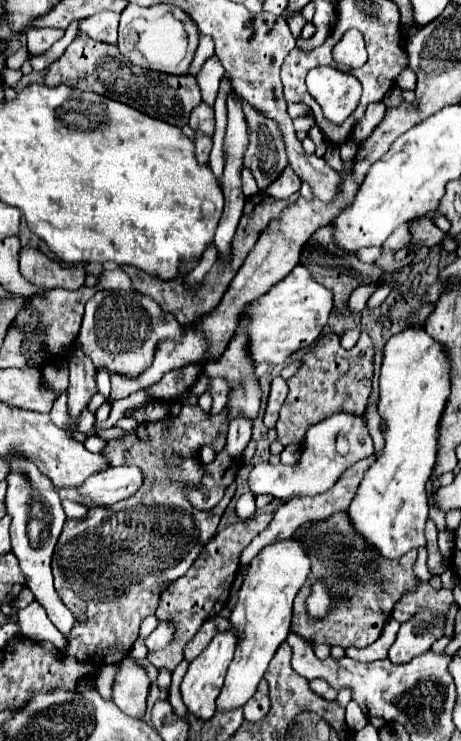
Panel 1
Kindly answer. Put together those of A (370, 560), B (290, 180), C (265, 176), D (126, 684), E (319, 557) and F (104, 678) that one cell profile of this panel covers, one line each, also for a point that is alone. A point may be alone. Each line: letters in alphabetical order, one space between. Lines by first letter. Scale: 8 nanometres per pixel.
A E
B
C
D
F

